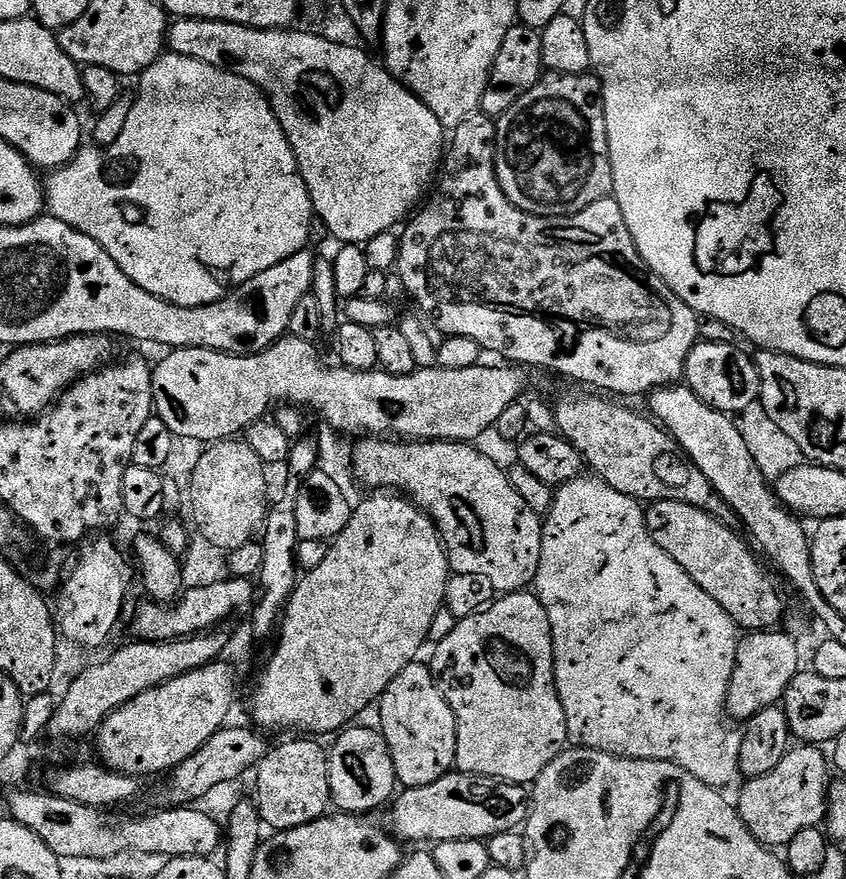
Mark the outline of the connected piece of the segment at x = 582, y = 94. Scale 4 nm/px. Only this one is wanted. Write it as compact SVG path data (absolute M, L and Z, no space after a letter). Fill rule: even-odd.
M561 72L541 75L539 82L496 120L495 149L498 182L506 198L530 214L569 216L578 210L586 210L586 206L594 202L609 199L612 196L612 163L599 76Z

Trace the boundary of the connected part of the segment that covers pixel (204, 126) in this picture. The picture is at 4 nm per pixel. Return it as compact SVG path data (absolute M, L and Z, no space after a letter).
M165 54L159 60L155 60L151 66L139 73L139 80L140 93L132 100L126 127L106 150L108 161L105 164L96 164L97 149L84 146L69 164L55 169L49 175L52 177L49 178L48 184L46 180L47 215L58 218L66 222L66 226L77 228L82 234L94 238L94 242L98 242L98 246L102 246L102 250L106 250L106 254L110 254L110 258L118 262L122 274L126 274L126 278L130 278L130 282L134 282L142 290L162 298L167 304L187 308L218 302L233 288L240 288L246 282L250 282L250 278L262 274L262 270L270 270L270 266L278 266L278 262L286 262L286 258L305 251L309 247L308 235L312 232L312 220L314 224L312 199L300 173L298 162L294 158L294 150L264 91L254 86L254 82L246 82L246 78L175 54Z

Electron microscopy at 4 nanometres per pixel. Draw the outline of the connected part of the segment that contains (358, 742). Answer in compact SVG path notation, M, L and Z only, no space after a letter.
M356 727L343 729L335 737L336 745L328 752L331 803L335 807L337 804L340 807L337 809L344 814L372 814L377 811L375 808L382 807L384 803L387 805L393 799L398 781L383 735L375 727Z

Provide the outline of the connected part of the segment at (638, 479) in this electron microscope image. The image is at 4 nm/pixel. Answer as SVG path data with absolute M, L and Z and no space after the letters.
M588 390L580 391L584 392L568 392L565 396L554 400L556 432L565 440L570 441L574 450L578 450L578 454L584 459L585 465L601 480L604 480L606 486L614 486L618 494L626 494L641 502L673 500L689 504L710 514L728 528L736 530L741 527L736 511L720 497L718 490L714 490L714 486L710 486L710 478L706 478L706 474L702 474L702 470L698 470L698 466L692 464L692 461L680 451L680 445L660 427L655 419L647 415L639 416L638 413L615 404L615 402L620 403L615 399L605 398L603 395L593 394Z

